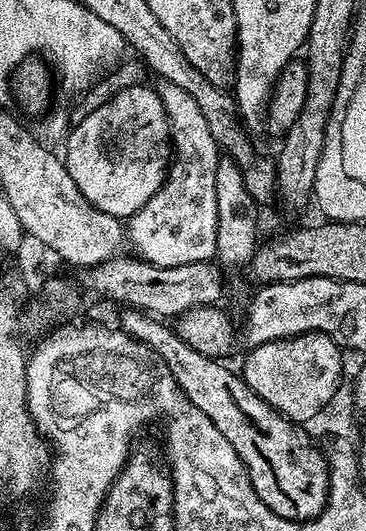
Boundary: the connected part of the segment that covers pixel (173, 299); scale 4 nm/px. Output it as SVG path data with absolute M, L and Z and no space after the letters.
M118 255L102 265L90 265L81 277L81 285L97 297L110 297L121 307L140 309L158 319L178 318L188 309L216 306L225 289L223 270L213 261L192 261L179 267L159 267L136 256Z

